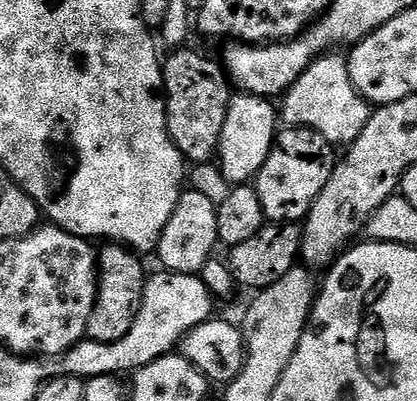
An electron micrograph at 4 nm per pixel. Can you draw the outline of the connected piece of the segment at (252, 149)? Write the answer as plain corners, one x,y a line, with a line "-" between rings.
240,92
232,96
227,105
225,127
221,131
221,143
217,154
217,166
232,186
250,182
261,171
277,136
277,109
268,98
255,97

